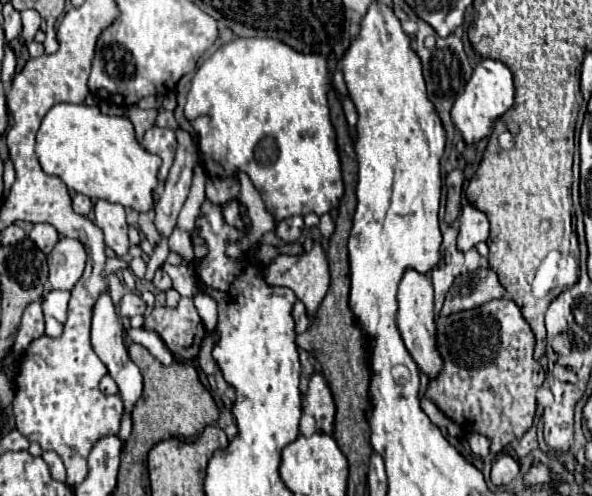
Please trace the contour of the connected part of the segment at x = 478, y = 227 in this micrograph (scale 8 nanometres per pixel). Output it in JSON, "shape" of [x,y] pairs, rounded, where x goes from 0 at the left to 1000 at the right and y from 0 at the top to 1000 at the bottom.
{"shape":[[[789,411],[775,438],[772,500],[789,508],[806,488],[819,488],[826,480],[826,440],[819,427]]]}

